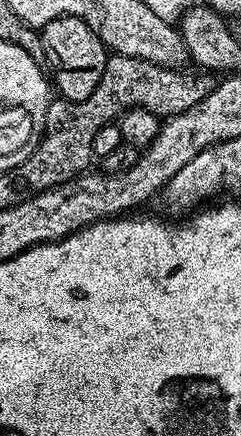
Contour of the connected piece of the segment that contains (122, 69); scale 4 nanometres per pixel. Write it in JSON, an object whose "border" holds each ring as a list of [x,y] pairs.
{"border":[[[109,55],[106,70],[102,74],[102,82],[98,82],[98,86],[94,86],[94,94],[90,94],[90,98],[86,98],[82,102],[56,98],[49,103],[44,119],[44,137],[40,139],[40,145],[36,147],[34,154],[30,154],[28,161],[20,165],[19,175],[28,176],[28,184],[32,187],[33,193],[45,192],[48,188],[70,182],[74,177],[82,176],[89,171],[93,167],[92,162],[94,162],[92,143],[95,135],[107,124],[119,121],[120,116],[128,109],[145,108],[161,118],[177,116],[190,110],[190,106],[198,103],[210,88],[209,85],[195,80],[190,73],[184,71],[188,70],[163,68],[133,56]]]}

